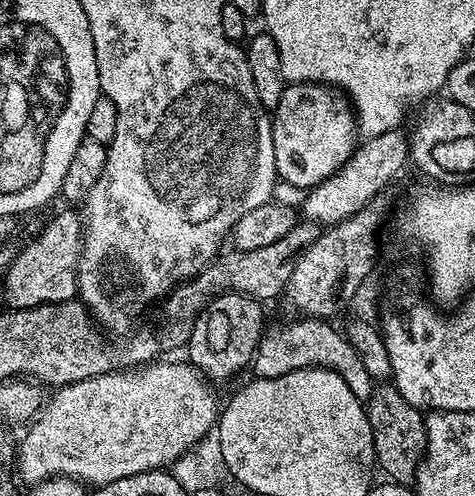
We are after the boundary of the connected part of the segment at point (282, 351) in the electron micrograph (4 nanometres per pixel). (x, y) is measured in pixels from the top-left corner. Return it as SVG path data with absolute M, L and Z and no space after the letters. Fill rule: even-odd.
M294 318L291 324L282 324L265 333L258 342L258 350L252 361L253 375L259 380L264 378L280 378L284 374L292 374L292 370L301 368L333 368L348 382L348 390L356 394L356 398L366 402L376 387L376 381L368 374L360 354L346 341L345 335L333 328L325 319Z

